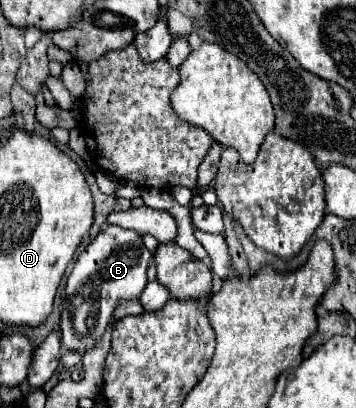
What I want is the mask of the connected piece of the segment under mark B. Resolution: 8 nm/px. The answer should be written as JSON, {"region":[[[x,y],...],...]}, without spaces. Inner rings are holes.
{"region":[[[108,226],[102,230],[78,256],[72,274],[68,276],[66,284],[66,296],[62,302],[62,346],[68,350],[76,350],[80,354],[86,354],[94,348],[94,342],[102,338],[102,334],[108,328],[108,322],[114,314],[114,310],[126,302],[138,300],[146,286],[146,268],[152,254],[142,244],[142,236],[138,236],[132,230]],[[82,312],[86,314],[86,326],[88,334],[80,336],[74,328],[74,314]]]}

